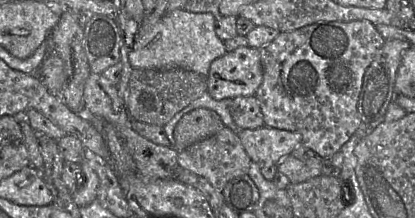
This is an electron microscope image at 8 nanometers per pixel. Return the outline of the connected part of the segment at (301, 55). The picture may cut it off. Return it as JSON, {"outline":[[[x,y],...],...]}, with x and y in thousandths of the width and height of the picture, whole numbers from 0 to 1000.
{"outline":[[[882,92],[771,96],[708,142],[675,147],[655,193],[627,220],[634,372],[614,445],[634,523],[636,578],[725,615],[725,661],[773,725],[819,693],[872,569],[860,477],[875,353],[928,188],[904,119]]]}

